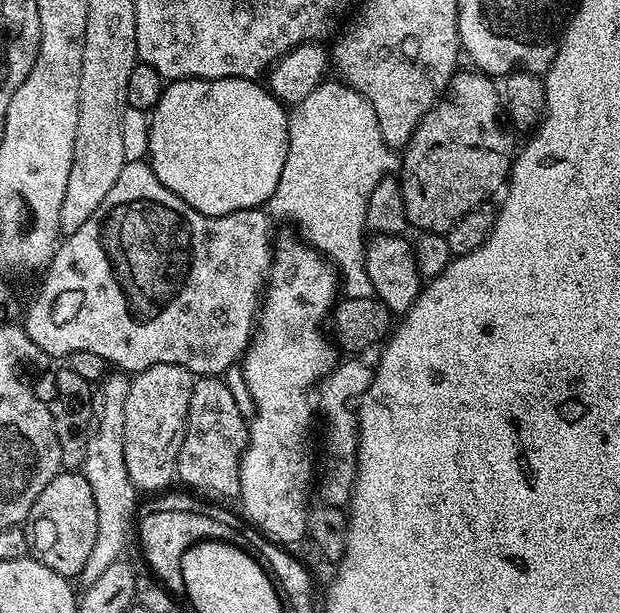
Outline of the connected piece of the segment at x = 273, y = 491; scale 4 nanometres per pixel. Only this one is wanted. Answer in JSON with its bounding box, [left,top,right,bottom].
[238,242,341,546]

